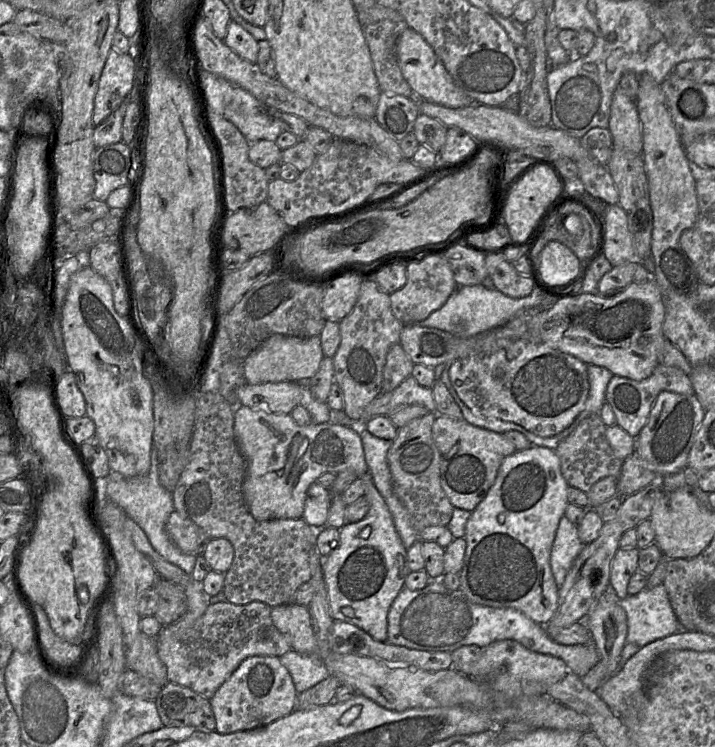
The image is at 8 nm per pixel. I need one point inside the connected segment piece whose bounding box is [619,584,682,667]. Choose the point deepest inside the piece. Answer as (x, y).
(650, 616)

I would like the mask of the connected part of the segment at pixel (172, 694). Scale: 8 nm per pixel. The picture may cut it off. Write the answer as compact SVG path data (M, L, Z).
M168 682L155 702L165 727L216 730L216 720L210 700L188 687Z

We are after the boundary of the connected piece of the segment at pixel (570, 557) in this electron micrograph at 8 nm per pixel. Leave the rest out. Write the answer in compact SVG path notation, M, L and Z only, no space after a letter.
M564 515L559 521L550 554L550 566L558 587L564 583L568 571L584 546L578 535L578 526Z

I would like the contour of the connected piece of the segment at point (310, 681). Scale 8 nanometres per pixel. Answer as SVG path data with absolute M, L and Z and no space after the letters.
M290 650L279 659L291 674L297 694L310 689L331 675L317 654L301 654Z

